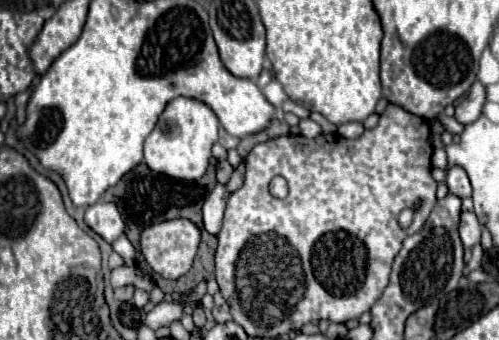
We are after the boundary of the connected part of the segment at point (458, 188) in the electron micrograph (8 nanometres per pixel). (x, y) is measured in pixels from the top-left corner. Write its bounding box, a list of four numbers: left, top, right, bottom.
[446,166,472,198]

